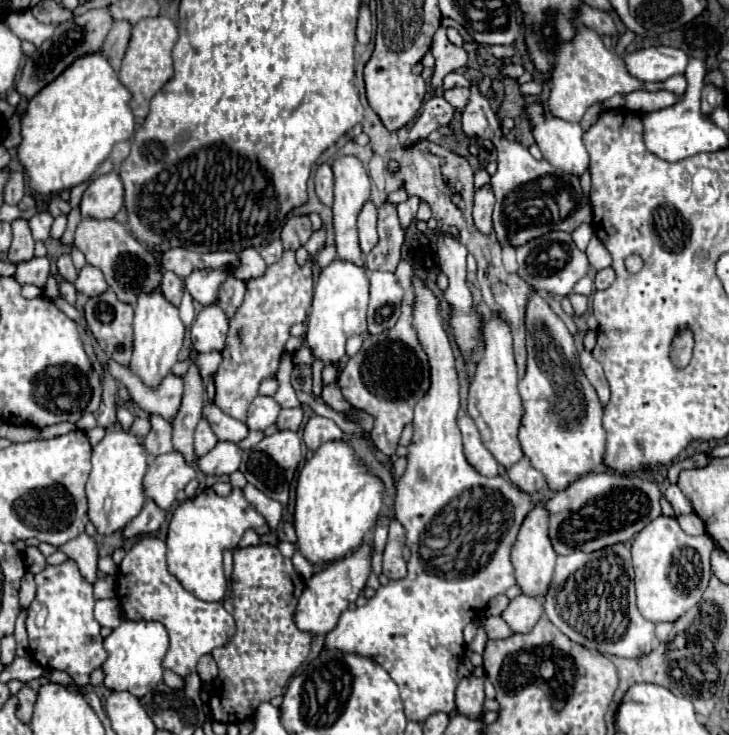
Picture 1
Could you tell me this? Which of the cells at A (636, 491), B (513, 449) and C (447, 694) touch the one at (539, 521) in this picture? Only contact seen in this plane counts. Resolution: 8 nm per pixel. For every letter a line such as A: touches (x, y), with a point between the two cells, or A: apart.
A: touches (547, 529)
B: apart
C: touches (515, 541)

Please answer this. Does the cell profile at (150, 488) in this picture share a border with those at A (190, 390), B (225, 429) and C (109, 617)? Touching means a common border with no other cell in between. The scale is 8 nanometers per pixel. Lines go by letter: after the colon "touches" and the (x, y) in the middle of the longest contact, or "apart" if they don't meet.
A: touches (183, 458)
B: apart
C: apart

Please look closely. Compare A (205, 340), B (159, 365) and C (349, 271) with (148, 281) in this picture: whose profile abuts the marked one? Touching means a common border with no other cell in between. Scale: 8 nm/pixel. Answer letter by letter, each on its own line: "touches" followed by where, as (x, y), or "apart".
A: apart
B: touches (144, 293)
C: apart

